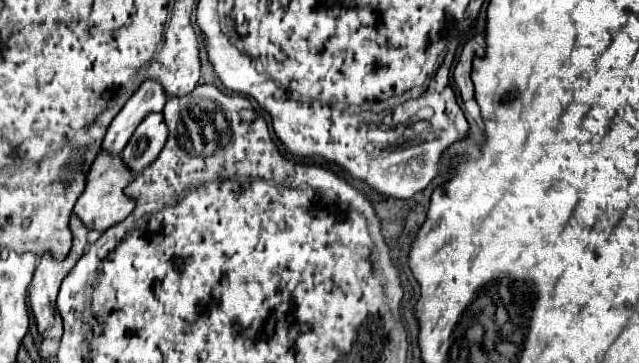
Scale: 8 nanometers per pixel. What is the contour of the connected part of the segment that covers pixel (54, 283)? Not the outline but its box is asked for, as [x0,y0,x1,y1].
[28,220,88,340]

